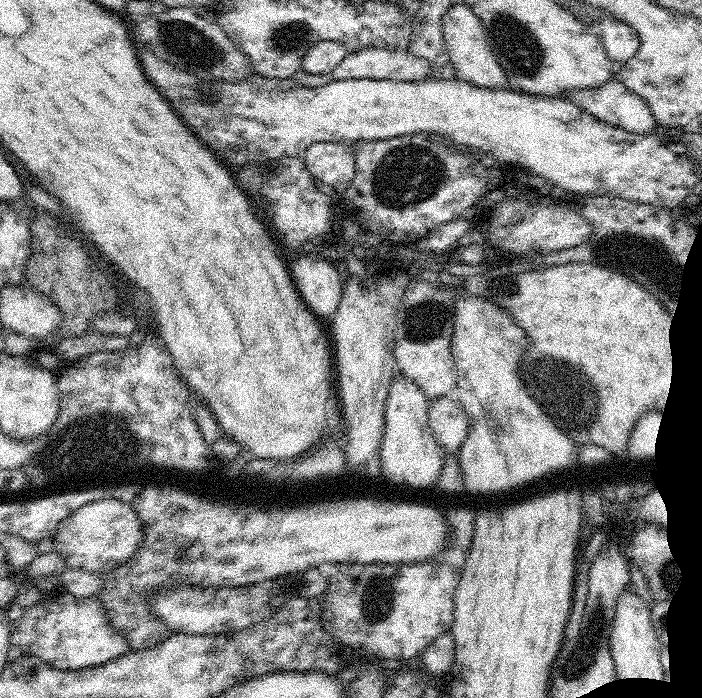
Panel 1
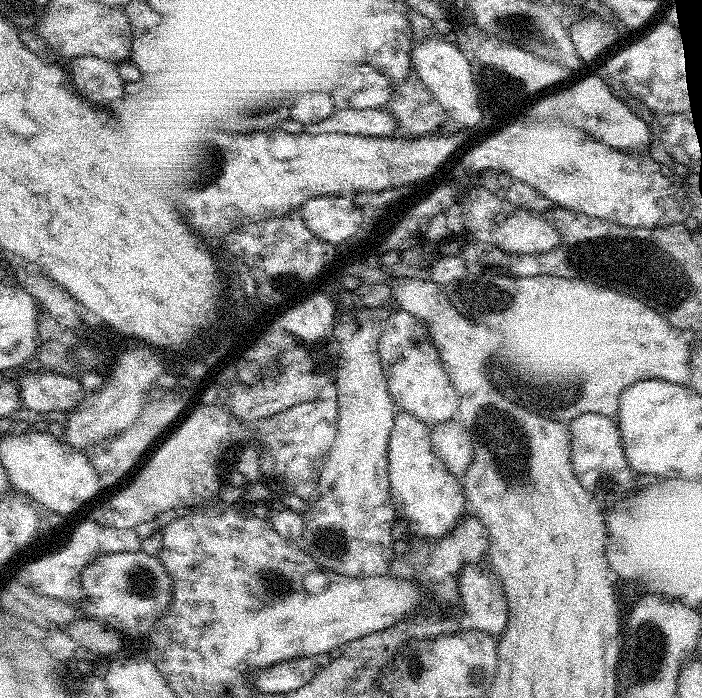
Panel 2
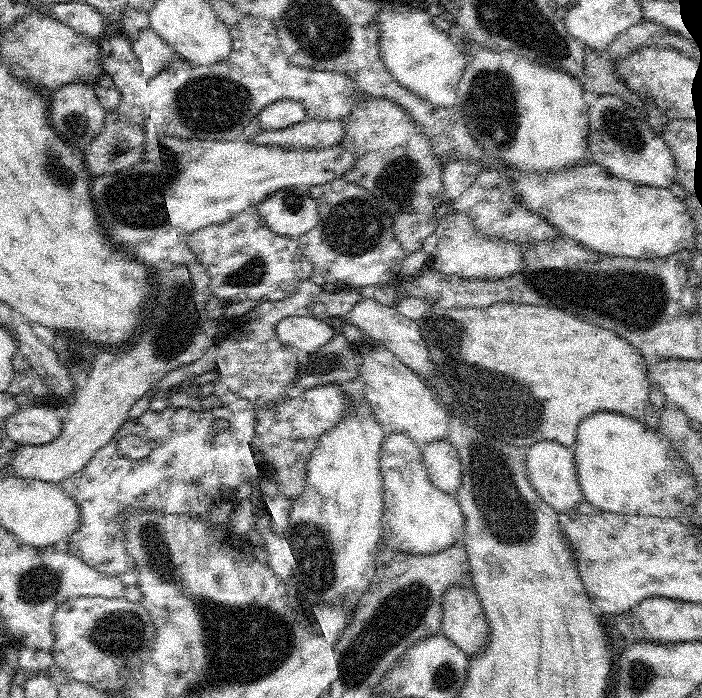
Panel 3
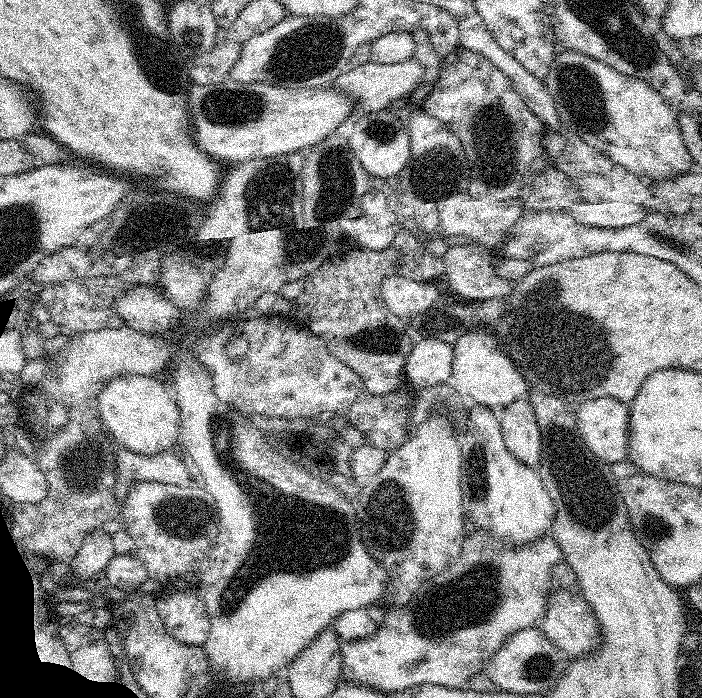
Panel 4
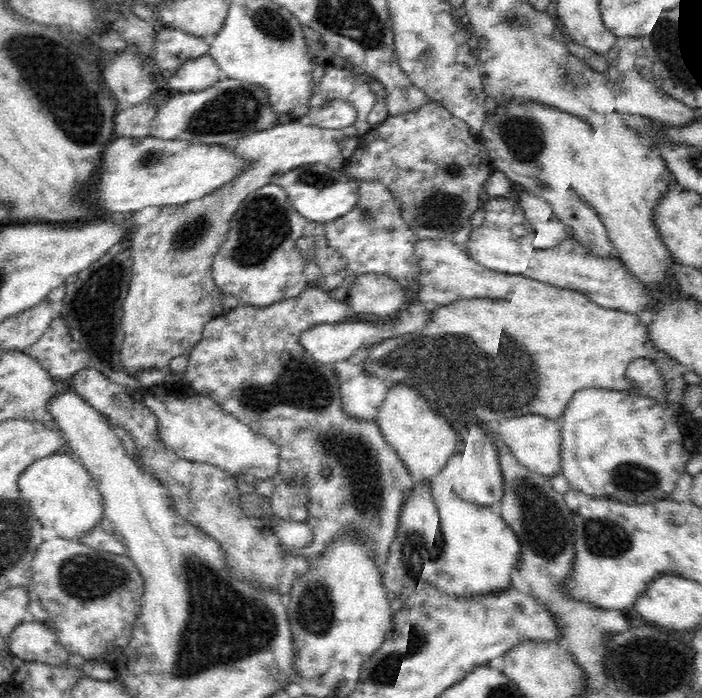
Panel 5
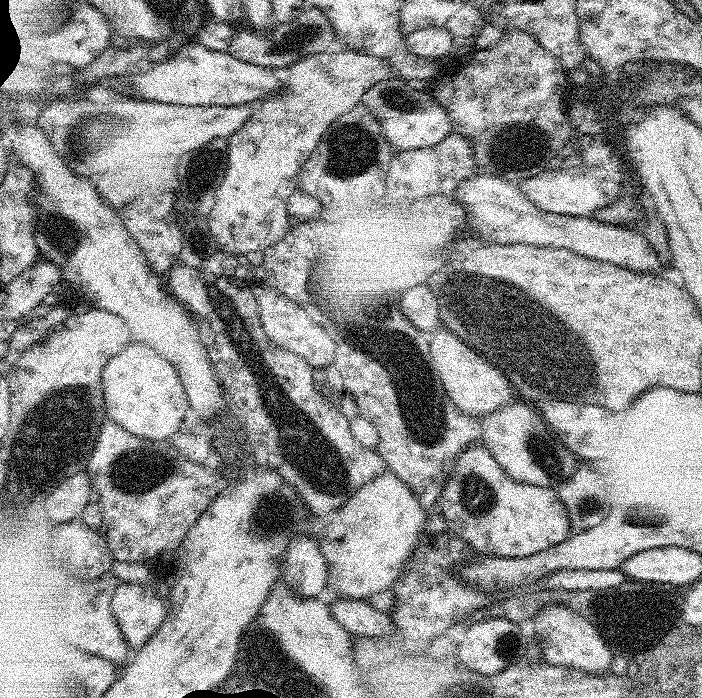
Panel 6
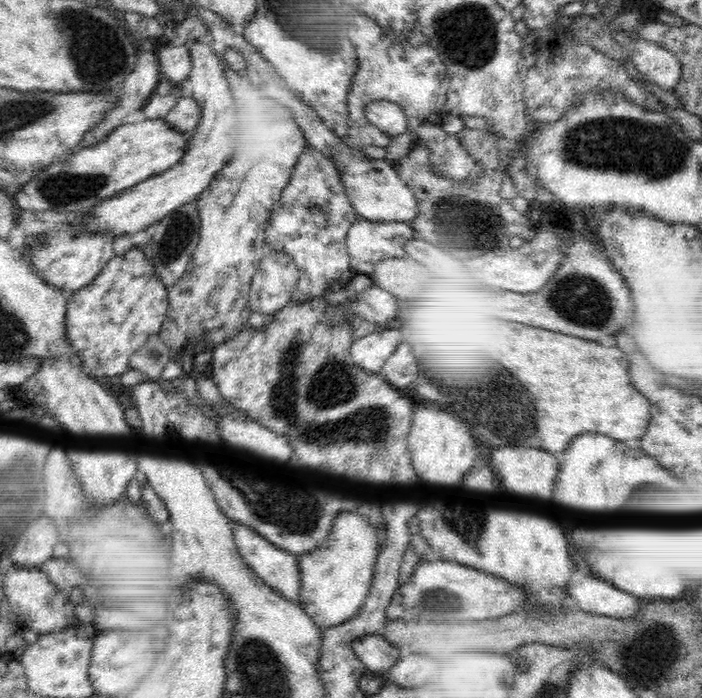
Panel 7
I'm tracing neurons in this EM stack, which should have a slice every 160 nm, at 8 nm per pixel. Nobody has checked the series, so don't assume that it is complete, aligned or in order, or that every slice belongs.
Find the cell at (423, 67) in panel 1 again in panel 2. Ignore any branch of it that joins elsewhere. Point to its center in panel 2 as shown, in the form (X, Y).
(369, 124)

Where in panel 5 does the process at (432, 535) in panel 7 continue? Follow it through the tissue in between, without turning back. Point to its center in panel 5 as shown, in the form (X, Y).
(461, 550)

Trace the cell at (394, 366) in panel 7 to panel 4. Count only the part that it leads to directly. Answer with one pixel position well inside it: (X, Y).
(430, 361)

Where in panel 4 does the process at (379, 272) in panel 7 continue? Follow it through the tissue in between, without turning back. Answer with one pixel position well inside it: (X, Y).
(467, 270)

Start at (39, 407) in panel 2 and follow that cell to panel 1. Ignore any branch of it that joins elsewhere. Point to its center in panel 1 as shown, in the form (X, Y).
(22, 310)

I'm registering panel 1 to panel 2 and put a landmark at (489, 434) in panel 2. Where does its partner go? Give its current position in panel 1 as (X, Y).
(487, 421)

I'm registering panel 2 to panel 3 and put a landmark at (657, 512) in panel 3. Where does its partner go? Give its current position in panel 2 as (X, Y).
(687, 475)

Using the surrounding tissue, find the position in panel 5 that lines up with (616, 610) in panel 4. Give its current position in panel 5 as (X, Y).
(569, 634)

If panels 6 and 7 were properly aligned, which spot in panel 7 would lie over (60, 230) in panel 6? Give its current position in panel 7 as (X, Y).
(3, 339)

